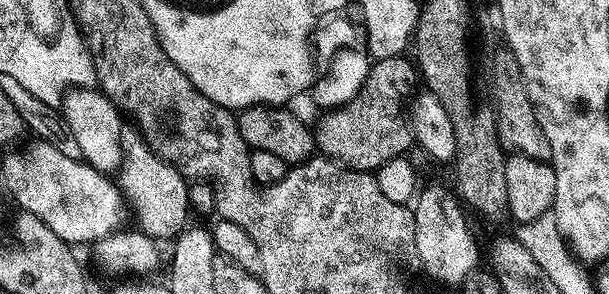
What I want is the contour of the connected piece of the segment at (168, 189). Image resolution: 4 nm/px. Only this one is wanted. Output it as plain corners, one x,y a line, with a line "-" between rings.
127,124
123,127
123,165
117,180
130,209
132,206
139,213
137,226
144,234
156,240
162,238
171,240
188,223
188,179
152,150
135,124

